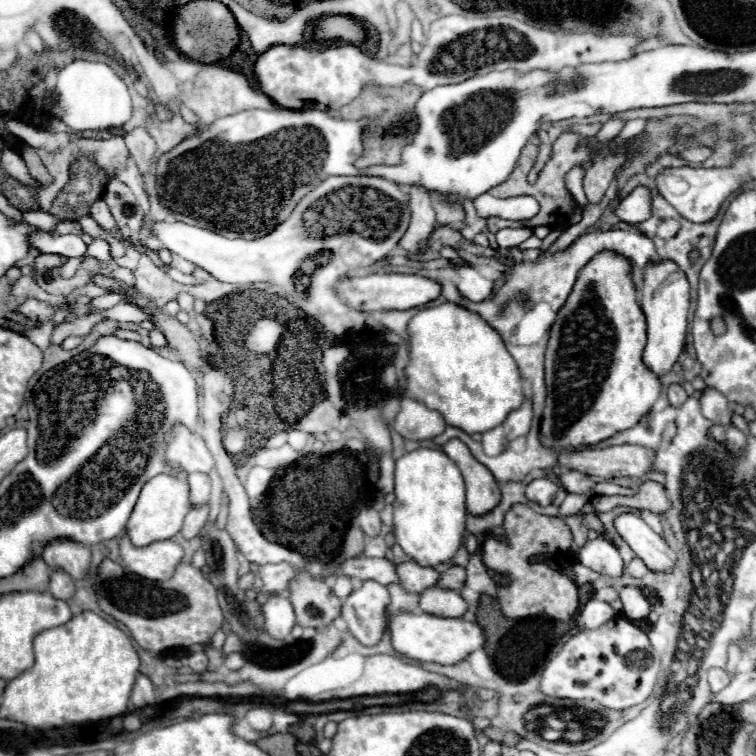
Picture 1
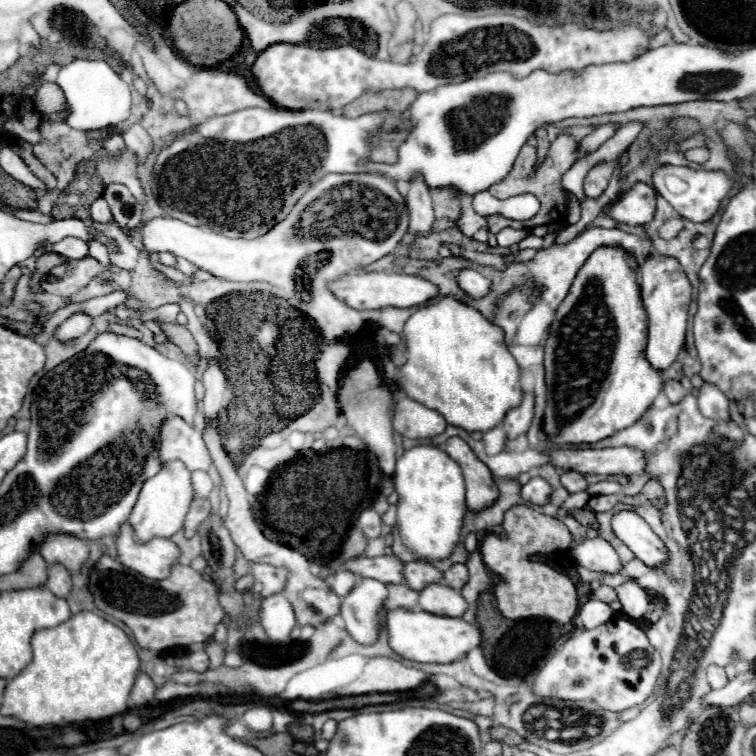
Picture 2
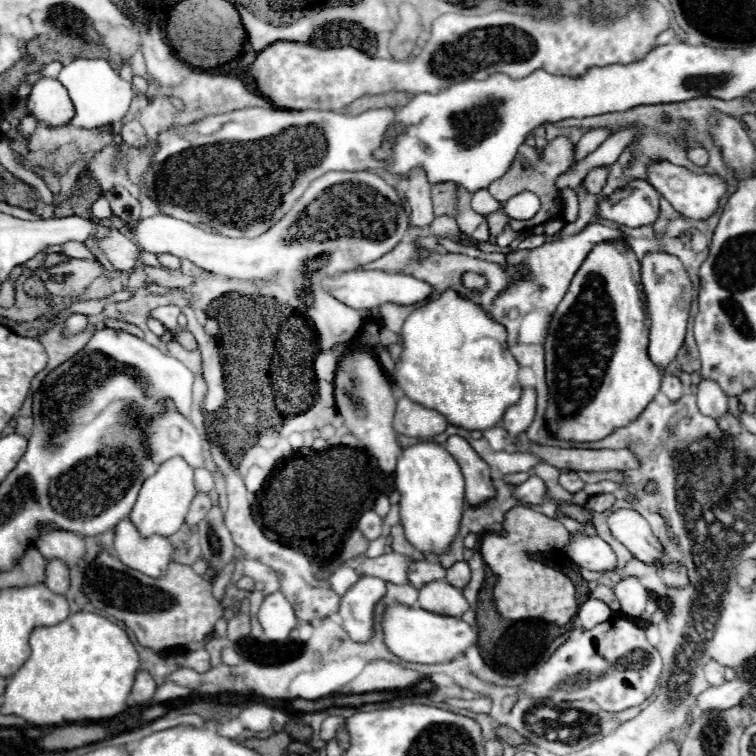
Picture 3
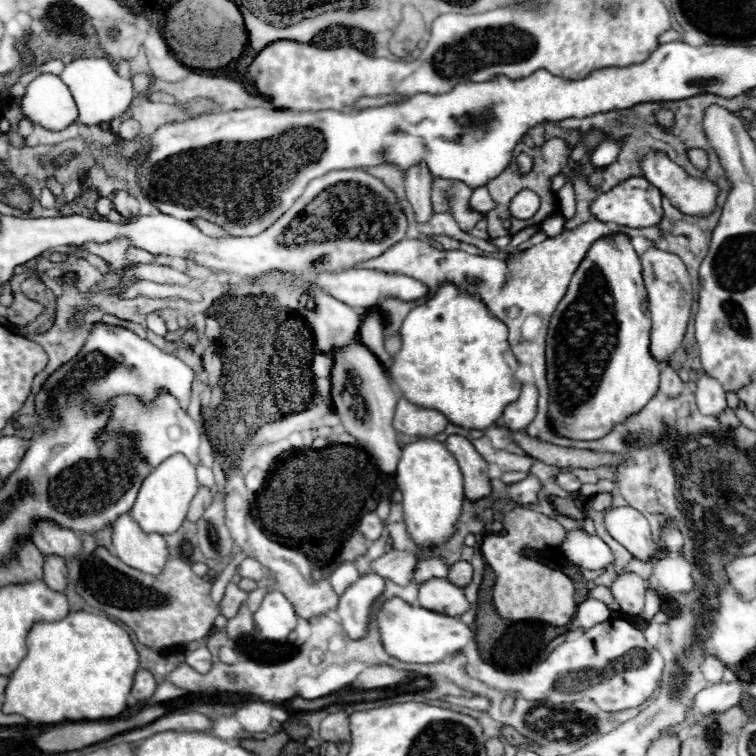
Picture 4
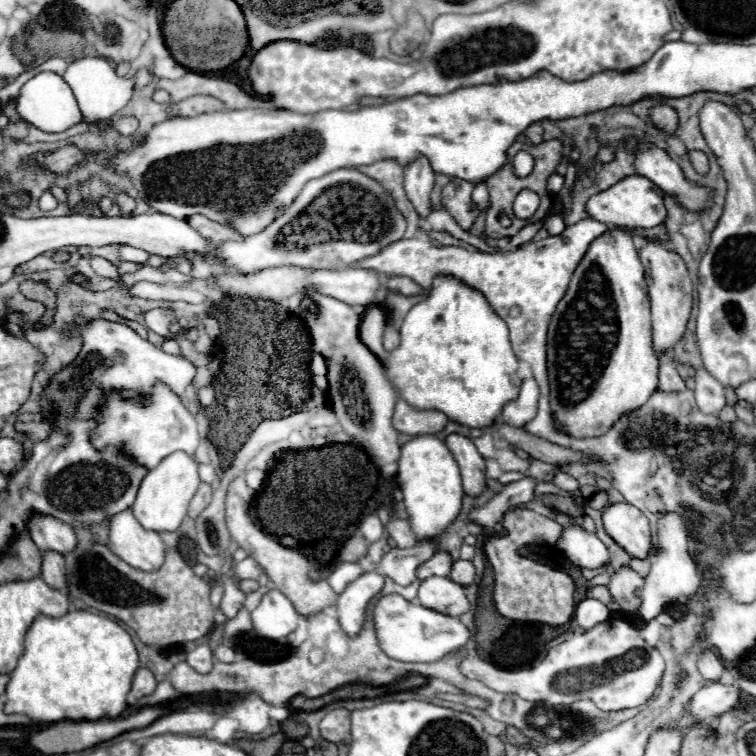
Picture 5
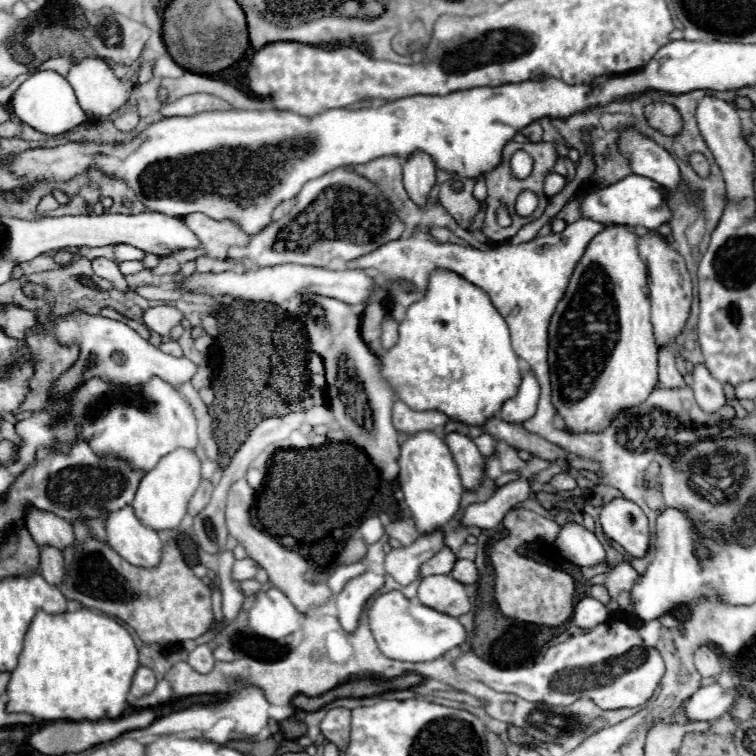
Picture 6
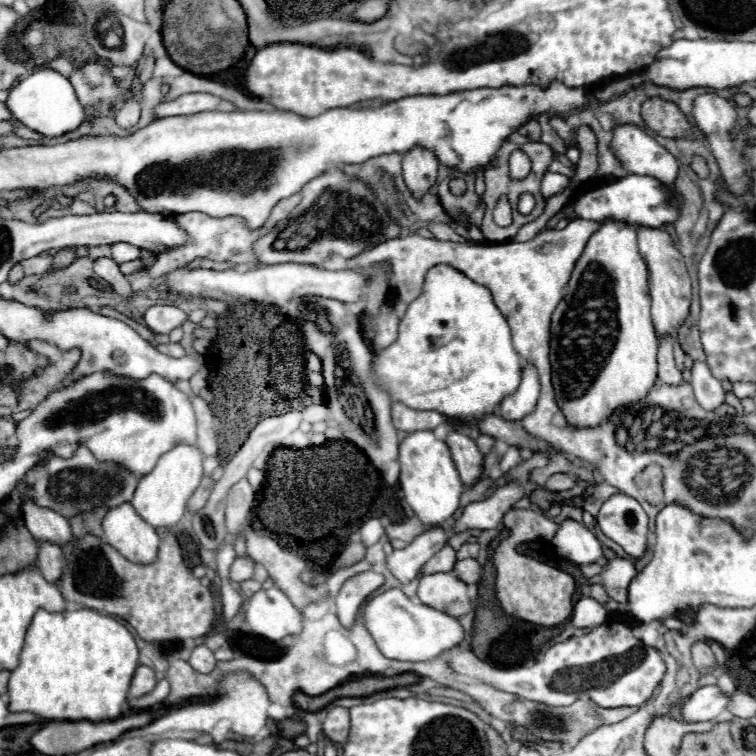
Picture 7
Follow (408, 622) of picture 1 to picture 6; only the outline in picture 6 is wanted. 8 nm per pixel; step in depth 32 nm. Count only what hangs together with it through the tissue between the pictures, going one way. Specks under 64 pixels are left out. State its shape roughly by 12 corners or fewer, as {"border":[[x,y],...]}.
{"border":[[402,592],[374,598],[368,626],[384,656],[436,660],[466,640],[458,618]]}

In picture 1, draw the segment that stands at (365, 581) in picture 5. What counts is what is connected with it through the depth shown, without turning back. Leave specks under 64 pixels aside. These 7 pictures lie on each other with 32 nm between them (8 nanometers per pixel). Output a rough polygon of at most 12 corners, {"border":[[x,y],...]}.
{"border":[[366,580],[344,598],[342,618],[358,642],[380,642],[390,596]]}

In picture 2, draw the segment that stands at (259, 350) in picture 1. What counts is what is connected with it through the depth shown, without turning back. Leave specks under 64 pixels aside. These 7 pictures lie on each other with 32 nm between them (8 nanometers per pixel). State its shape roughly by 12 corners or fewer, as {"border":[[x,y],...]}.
{"border":[[262,322],[256,336],[258,348],[274,346],[278,330],[270,322]]}

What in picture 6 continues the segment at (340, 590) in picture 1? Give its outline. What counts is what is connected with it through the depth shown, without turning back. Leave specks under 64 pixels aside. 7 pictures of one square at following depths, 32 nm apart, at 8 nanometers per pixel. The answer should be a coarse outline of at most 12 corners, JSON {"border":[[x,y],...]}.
{"border":[[364,562],[344,564],[328,578],[334,594],[366,570]]}

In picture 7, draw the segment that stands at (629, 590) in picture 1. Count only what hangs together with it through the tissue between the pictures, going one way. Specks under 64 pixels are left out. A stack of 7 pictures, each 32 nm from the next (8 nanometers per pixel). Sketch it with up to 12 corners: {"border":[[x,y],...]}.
{"border":[[612,556],[602,568],[606,594],[624,604],[634,562]]}

